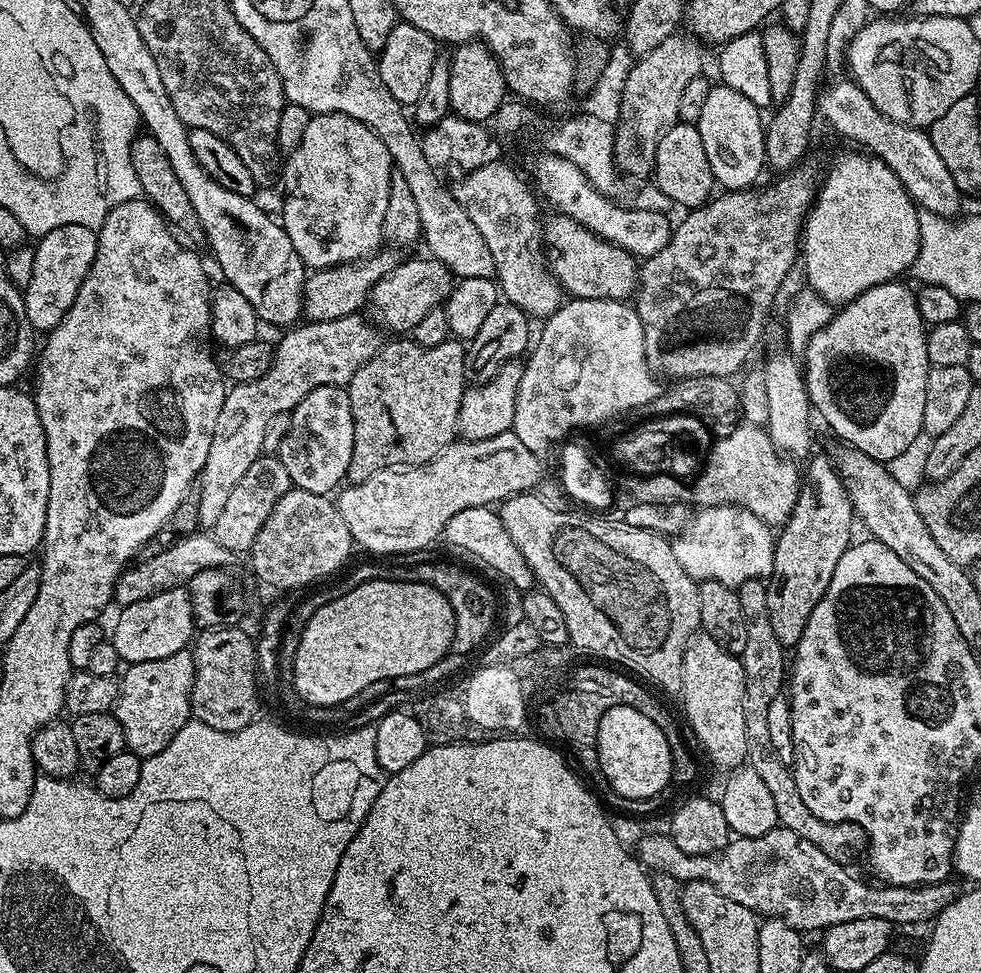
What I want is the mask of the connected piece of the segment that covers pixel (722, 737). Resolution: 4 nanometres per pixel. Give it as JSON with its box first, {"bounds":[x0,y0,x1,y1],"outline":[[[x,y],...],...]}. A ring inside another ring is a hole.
{"bounds":[679,634,747,770],"outline":[[[703,634],[693,636],[684,648],[679,695],[684,696],[684,716],[697,742],[720,768],[735,770],[747,761],[746,710],[742,710],[745,694],[746,678],[740,658],[714,642],[714,638]]]}

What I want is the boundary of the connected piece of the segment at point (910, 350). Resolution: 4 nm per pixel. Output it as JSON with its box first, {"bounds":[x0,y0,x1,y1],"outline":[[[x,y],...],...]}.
{"bounds":[802,280,930,462],"outline":[[[892,280],[889,284],[879,284],[870,290],[863,292],[858,298],[850,301],[849,304],[843,305],[833,315],[831,321],[818,330],[813,337],[810,338],[809,345],[806,346],[806,352],[802,356],[802,371],[804,374],[804,385],[808,391],[809,405],[832,426],[832,432],[836,436],[841,436],[843,443],[850,447],[857,448],[863,454],[868,454],[870,458],[874,458],[883,462],[891,462],[896,460],[919,436],[924,432],[924,423],[922,422],[922,413],[926,410],[926,378],[928,377],[928,369],[930,367],[927,358],[927,336],[929,329],[924,323],[922,314],[918,314],[918,302],[916,301],[916,293],[910,287],[907,288],[904,282],[900,280]]]}

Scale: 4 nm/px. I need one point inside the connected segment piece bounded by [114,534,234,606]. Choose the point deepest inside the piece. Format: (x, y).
(172, 567)

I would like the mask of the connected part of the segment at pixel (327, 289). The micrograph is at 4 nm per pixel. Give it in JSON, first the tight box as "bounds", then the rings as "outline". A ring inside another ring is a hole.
{"bounds":[303,250,398,321],"outline":[[[377,250],[371,256],[356,260],[352,264],[339,264],[333,268],[317,268],[307,273],[304,282],[303,315],[309,321],[333,320],[343,316],[354,316],[360,307],[369,303],[374,286],[398,263],[397,253]]]}

